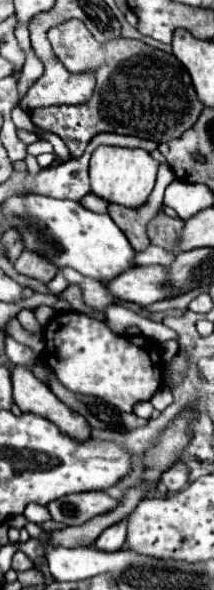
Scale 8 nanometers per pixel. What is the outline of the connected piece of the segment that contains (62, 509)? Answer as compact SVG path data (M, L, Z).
M84 491L70 493L62 499L54 499L48 505L48 511L54 521L62 525L82 525L94 515L110 511L118 501L108 497L104 491Z

